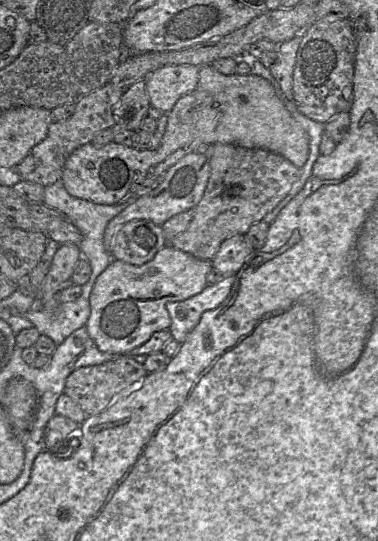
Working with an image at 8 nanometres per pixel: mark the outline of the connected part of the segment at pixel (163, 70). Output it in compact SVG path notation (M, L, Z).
M165 65L144 78L150 105L169 113L180 97L192 92L199 80L199 68L193 65Z

